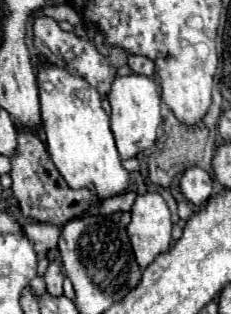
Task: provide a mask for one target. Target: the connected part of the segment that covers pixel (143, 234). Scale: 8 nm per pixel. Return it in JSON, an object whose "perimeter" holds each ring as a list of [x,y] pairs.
{"perimeter":[[[148,191],[136,197],[130,213],[132,221],[126,229],[128,239],[132,243],[138,265],[146,269],[156,255],[170,249],[170,209],[160,193]]]}

